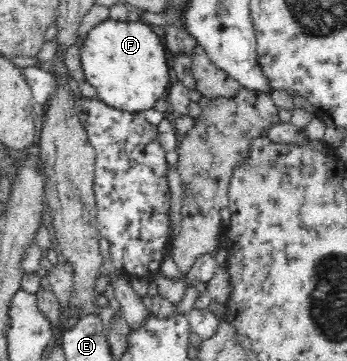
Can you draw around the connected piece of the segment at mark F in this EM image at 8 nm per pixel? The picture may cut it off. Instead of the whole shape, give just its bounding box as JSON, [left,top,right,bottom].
[81,19,171,112]

